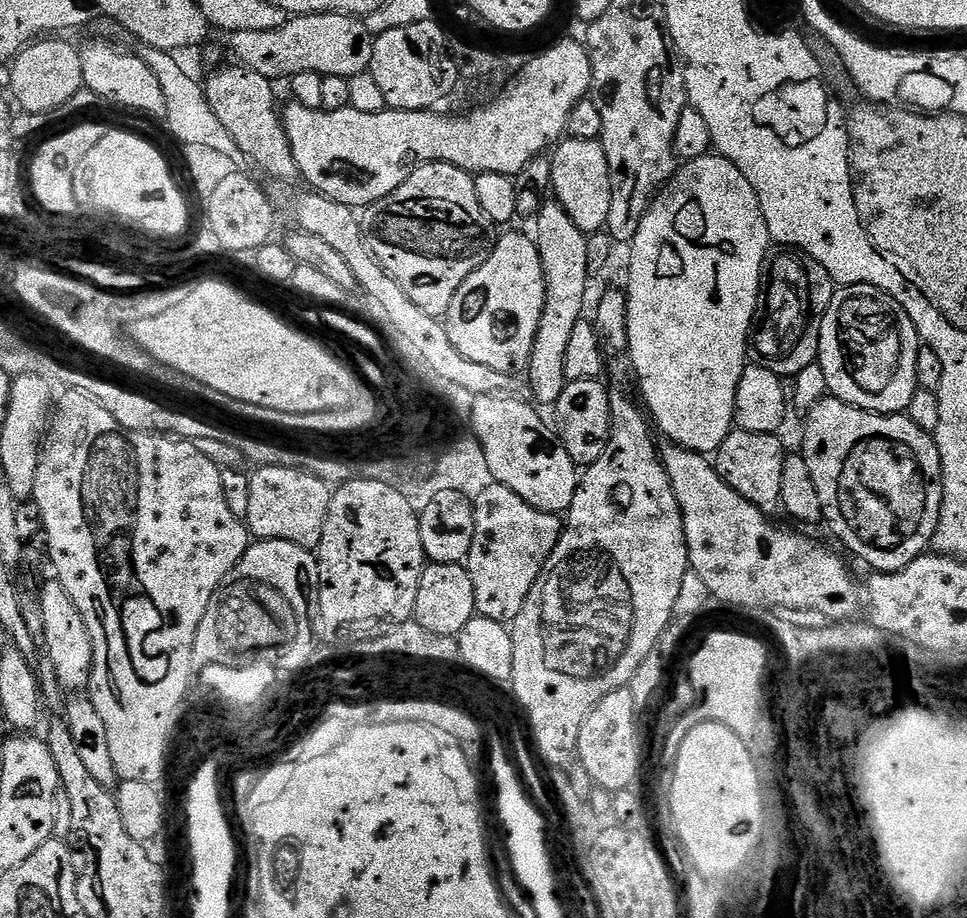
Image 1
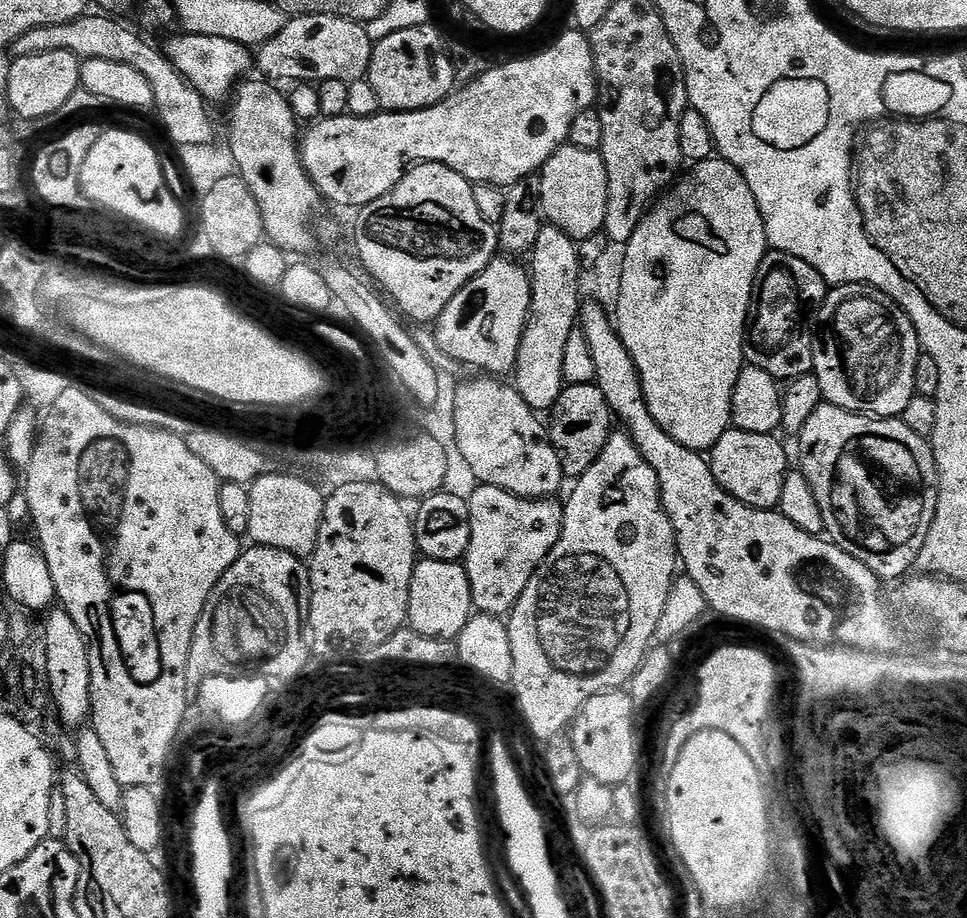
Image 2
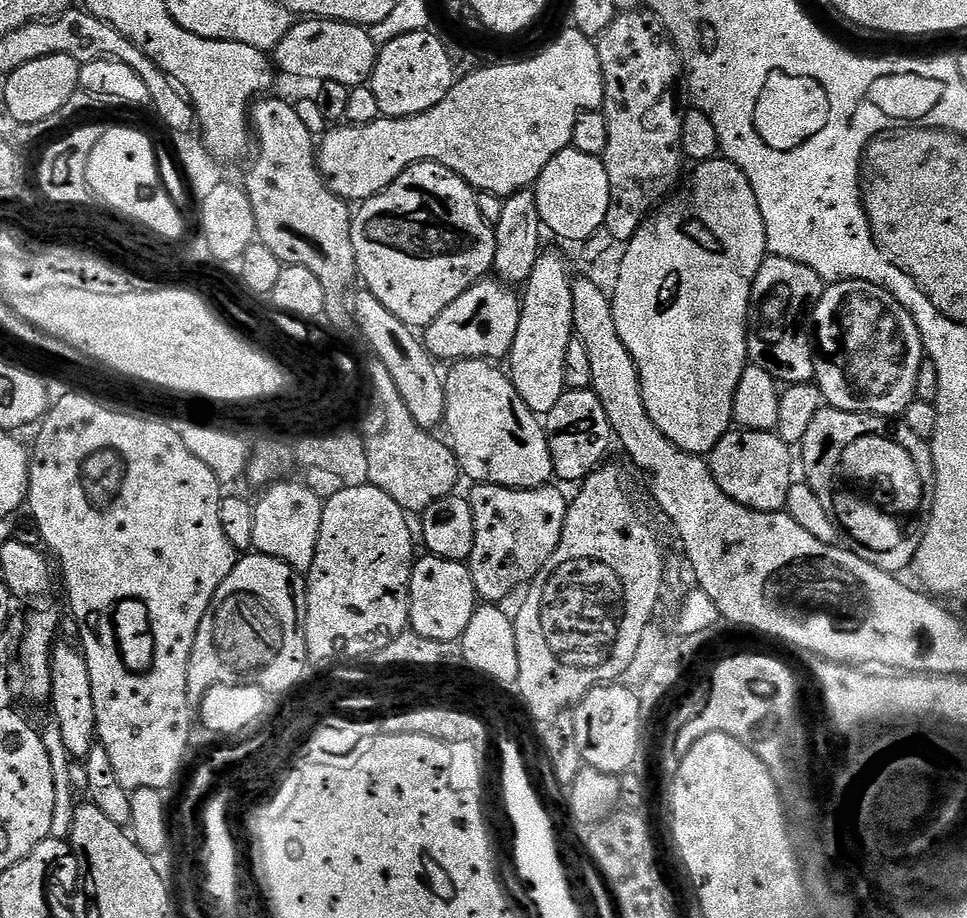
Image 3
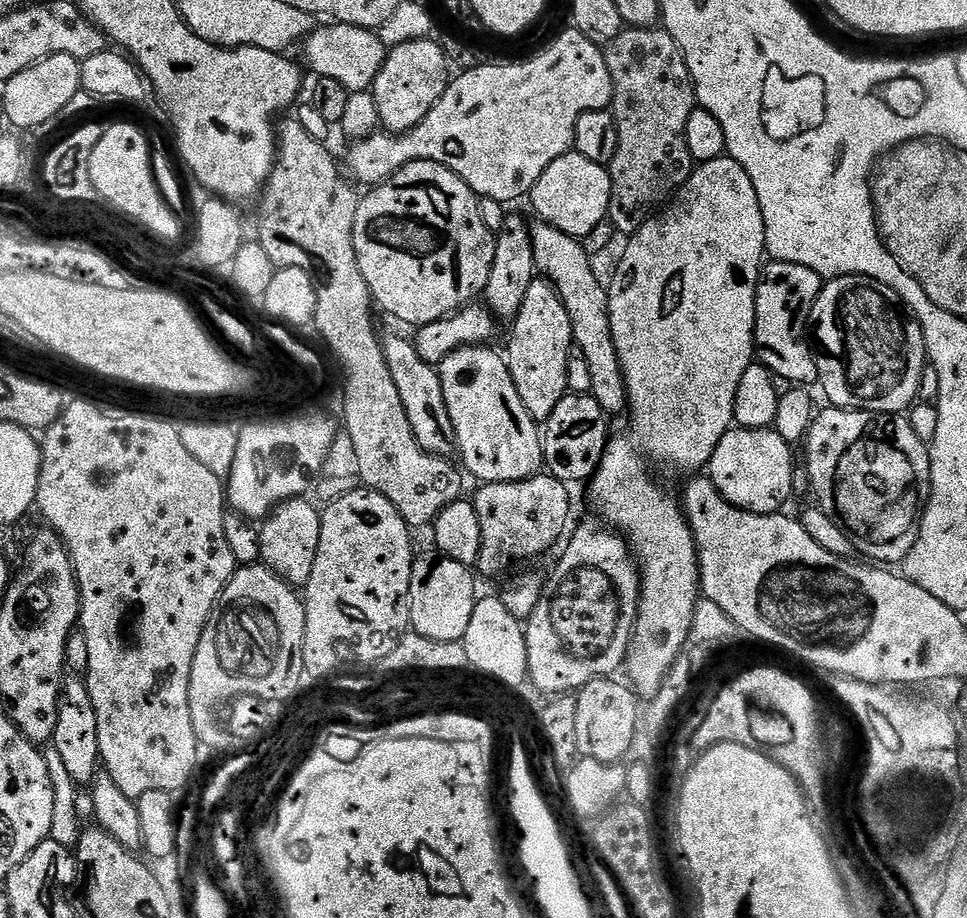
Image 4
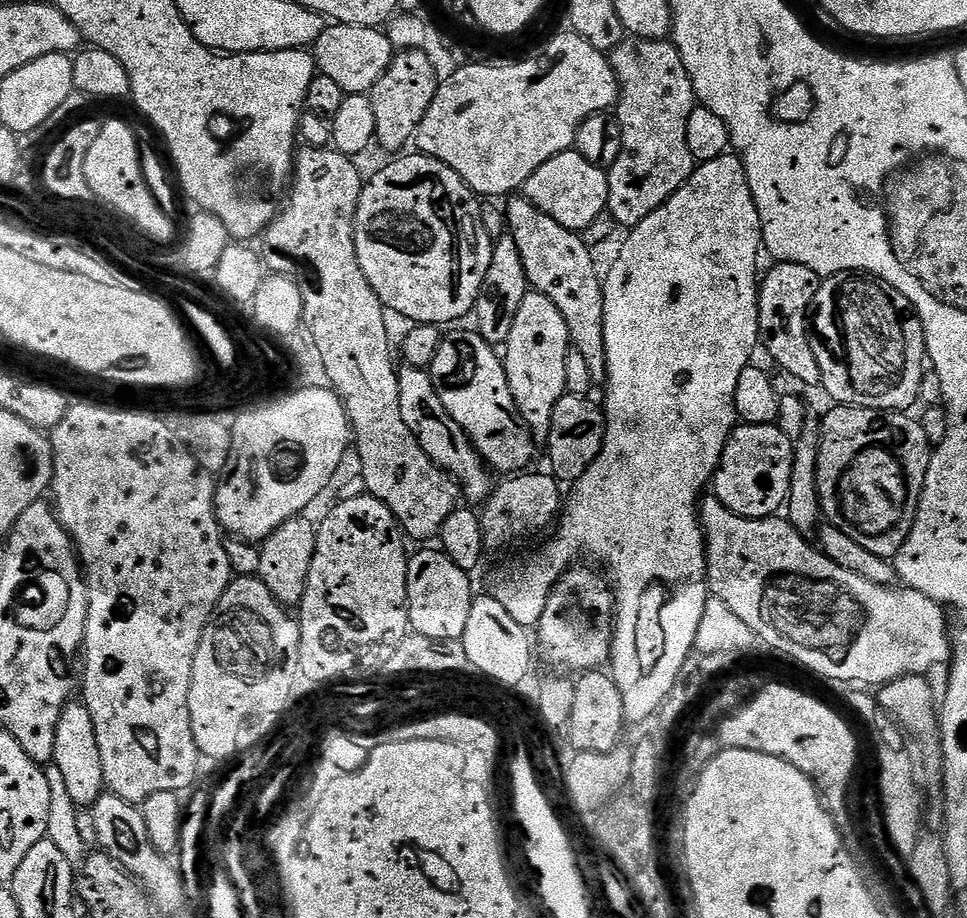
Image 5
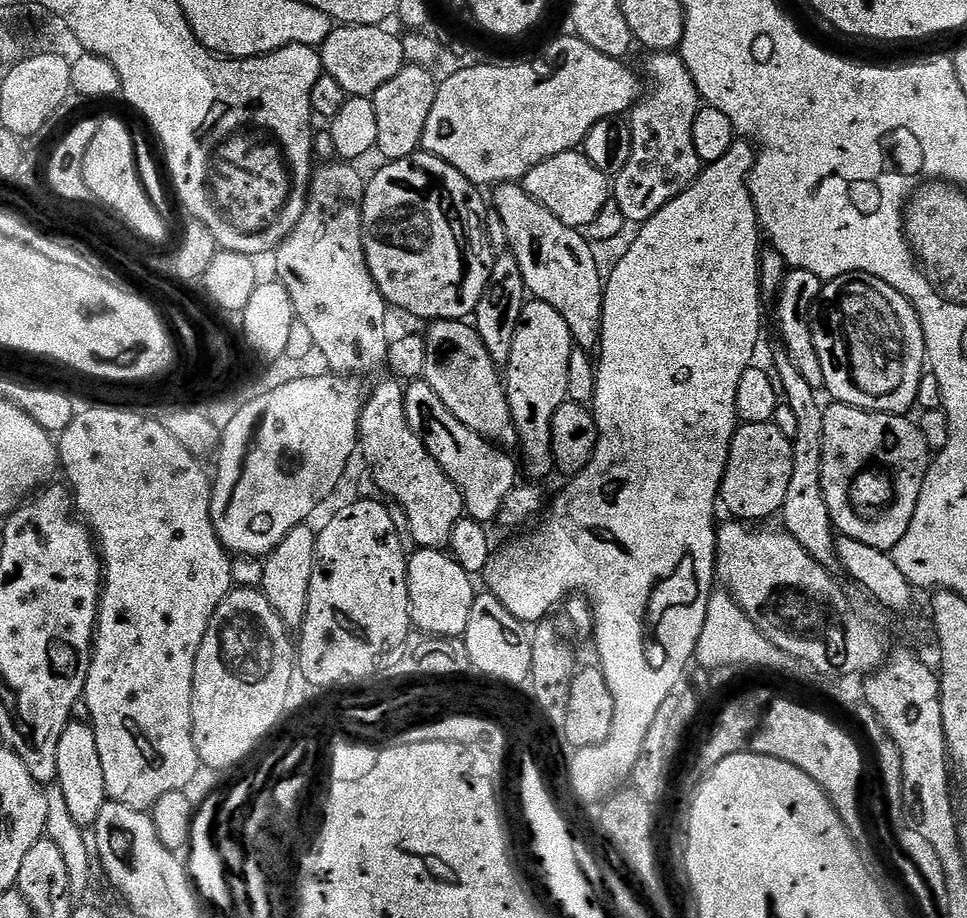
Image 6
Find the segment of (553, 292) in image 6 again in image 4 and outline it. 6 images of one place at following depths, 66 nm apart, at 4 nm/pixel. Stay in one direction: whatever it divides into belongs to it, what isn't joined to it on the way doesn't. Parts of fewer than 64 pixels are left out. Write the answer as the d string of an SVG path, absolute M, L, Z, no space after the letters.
M543 222L533 223L531 232L536 271L548 283L554 285L557 294L562 298L562 306L566 306L566 314L570 314L572 343L580 348L586 357L592 387L590 394L604 413L614 418L627 409L628 391L622 374L622 362L618 358L618 350L614 346L610 330L607 287L603 283L600 285L600 280L592 269L593 257L588 255L577 237L562 234L562 230Z

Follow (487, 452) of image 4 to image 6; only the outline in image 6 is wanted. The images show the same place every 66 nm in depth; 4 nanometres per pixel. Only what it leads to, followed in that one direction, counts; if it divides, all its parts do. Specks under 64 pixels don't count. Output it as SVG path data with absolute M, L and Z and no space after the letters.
M434 320L427 325L426 339L428 342L428 353L426 354L426 366L424 367L423 379L442 398L446 410L458 418L470 430L482 434L493 444L505 449L512 450L517 447L516 427L510 414L510 402L506 391L505 381L502 379L502 372L495 362L491 360L490 354L483 345L482 338L476 332L471 323L463 320Z

